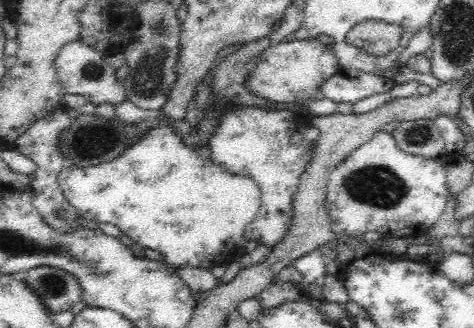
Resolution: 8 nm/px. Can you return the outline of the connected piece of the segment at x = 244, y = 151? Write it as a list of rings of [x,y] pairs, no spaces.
[[[215,100],[209,104],[209,108],[212,109],[212,111],[216,111],[216,116],[214,116],[214,121],[216,121],[216,124],[214,125],[216,125],[216,128],[214,128],[214,130],[212,130],[212,134],[210,134],[209,144],[207,147],[212,153],[210,161],[214,164],[214,166],[218,166],[220,169],[224,169],[224,171],[228,171],[233,175],[251,178],[256,181],[256,184],[260,189],[261,205],[256,218],[251,220],[251,222],[248,223],[248,226],[246,226],[244,239],[246,241],[255,240],[258,243],[271,248],[275,247],[287,235],[291,220],[293,219],[293,198],[296,194],[297,188],[299,187],[300,177],[307,171],[309,162],[312,160],[312,156],[315,156],[316,154],[316,146],[318,146],[318,140],[320,140],[320,131],[315,126],[311,125],[308,116],[302,114],[297,115],[288,109],[272,110],[271,108],[264,108],[260,106],[245,106],[245,104],[244,106],[229,106],[229,104],[225,104],[225,102],[224,104],[219,104],[219,102],[215,102]]]

